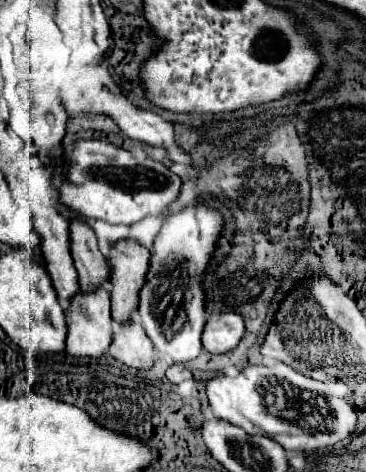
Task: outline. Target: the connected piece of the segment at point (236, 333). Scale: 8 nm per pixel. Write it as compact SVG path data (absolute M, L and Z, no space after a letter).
M210 314L204 324L202 346L212 354L234 350L244 336L244 320L238 314Z

